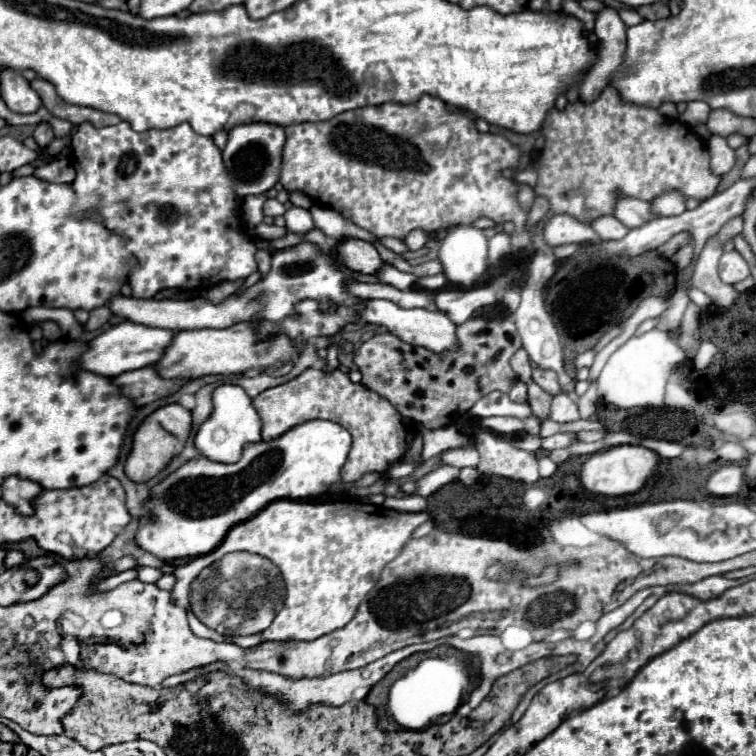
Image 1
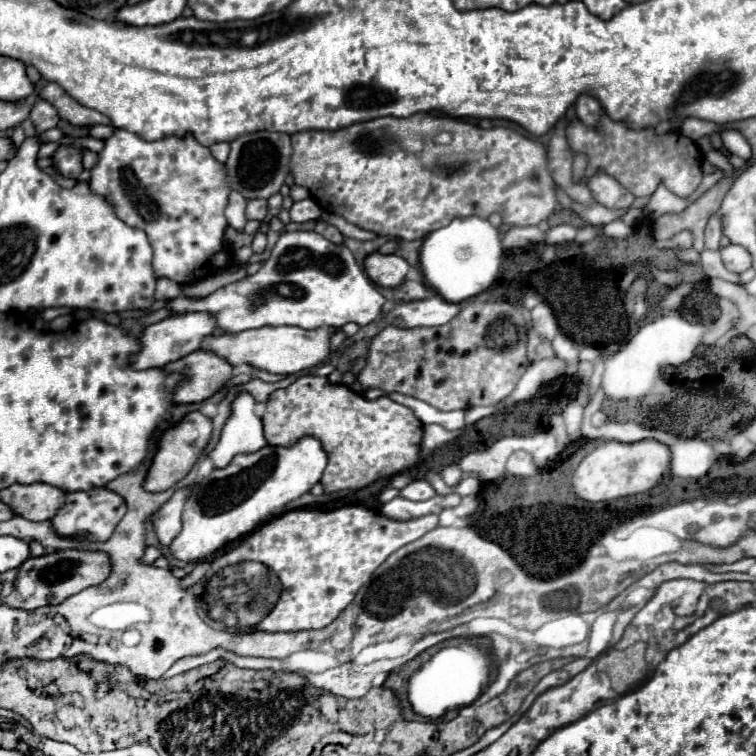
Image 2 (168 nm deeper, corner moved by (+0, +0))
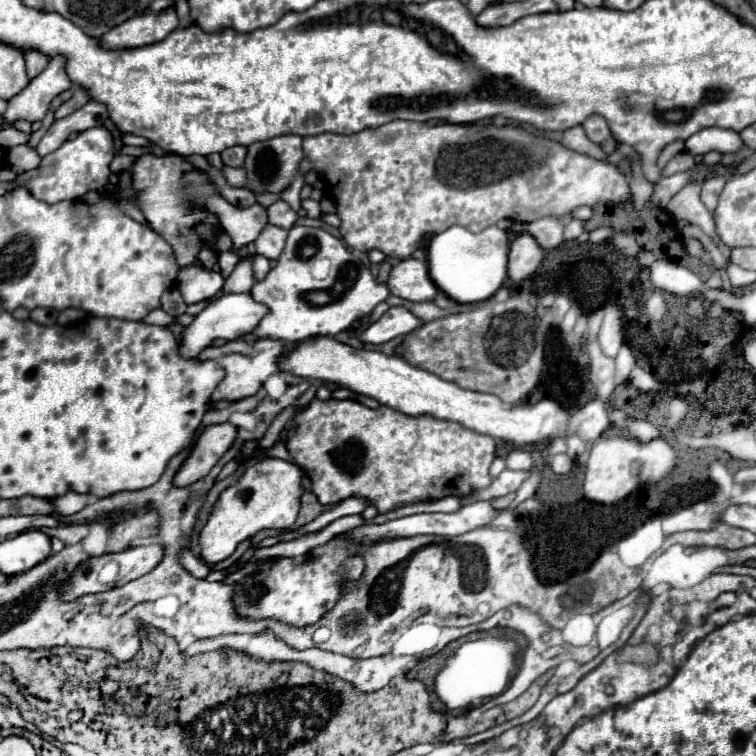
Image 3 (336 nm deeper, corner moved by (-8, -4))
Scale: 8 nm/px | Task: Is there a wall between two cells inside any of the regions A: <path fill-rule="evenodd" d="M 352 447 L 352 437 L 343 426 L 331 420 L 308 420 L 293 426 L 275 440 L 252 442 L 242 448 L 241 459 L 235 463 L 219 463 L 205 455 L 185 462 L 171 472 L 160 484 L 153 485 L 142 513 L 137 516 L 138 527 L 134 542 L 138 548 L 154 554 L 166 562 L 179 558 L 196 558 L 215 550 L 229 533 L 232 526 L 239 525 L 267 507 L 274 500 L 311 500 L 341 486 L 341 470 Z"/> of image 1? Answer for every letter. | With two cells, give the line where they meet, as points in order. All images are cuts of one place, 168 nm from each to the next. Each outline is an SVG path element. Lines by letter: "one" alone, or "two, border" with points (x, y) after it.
A: one

